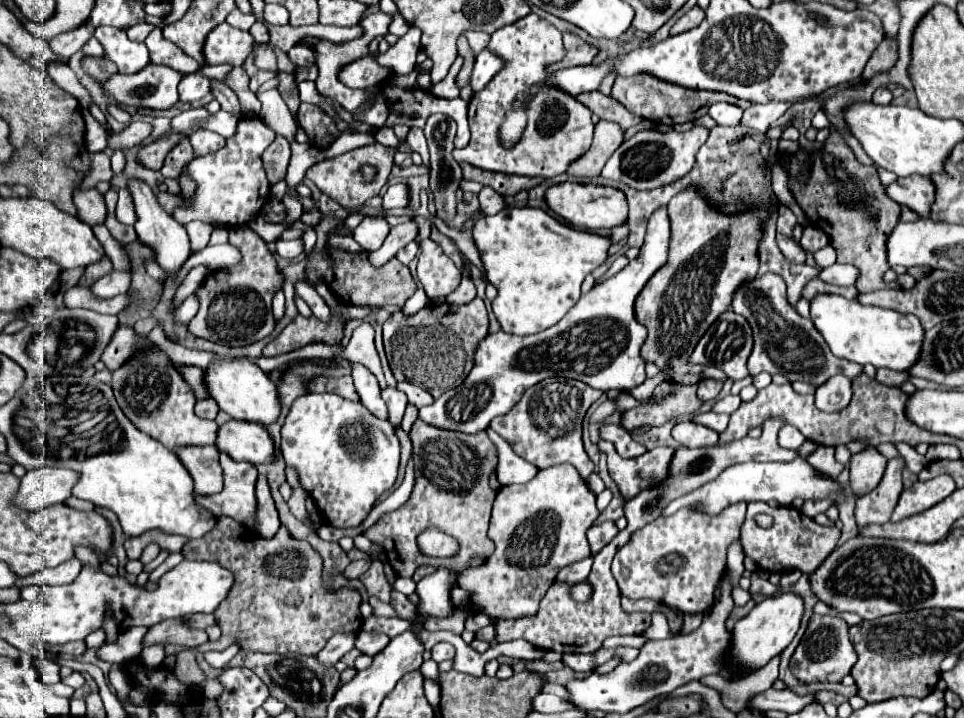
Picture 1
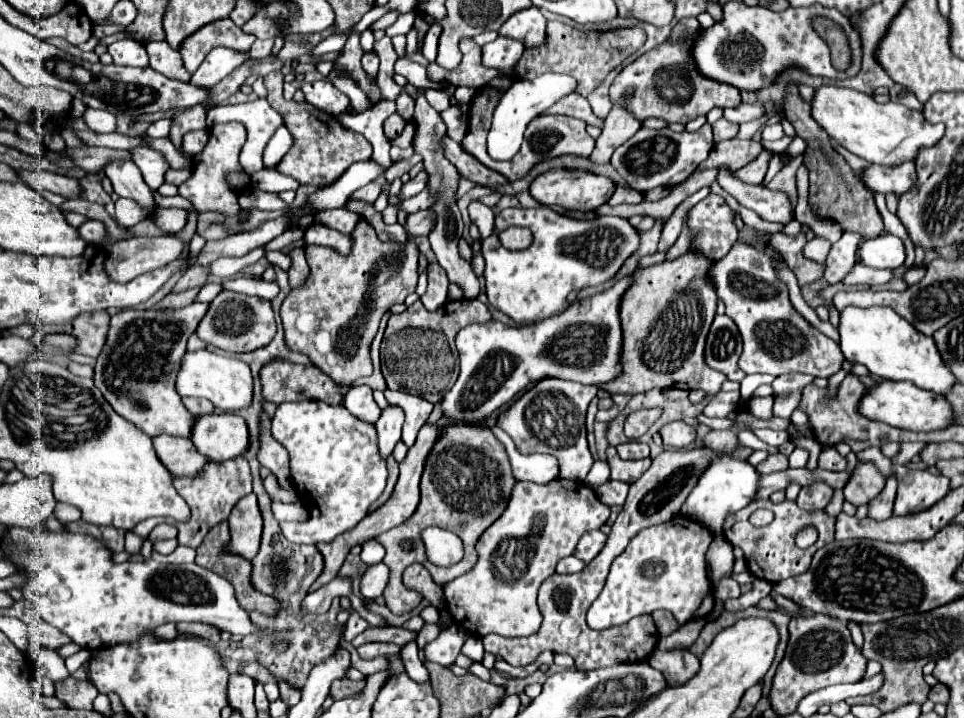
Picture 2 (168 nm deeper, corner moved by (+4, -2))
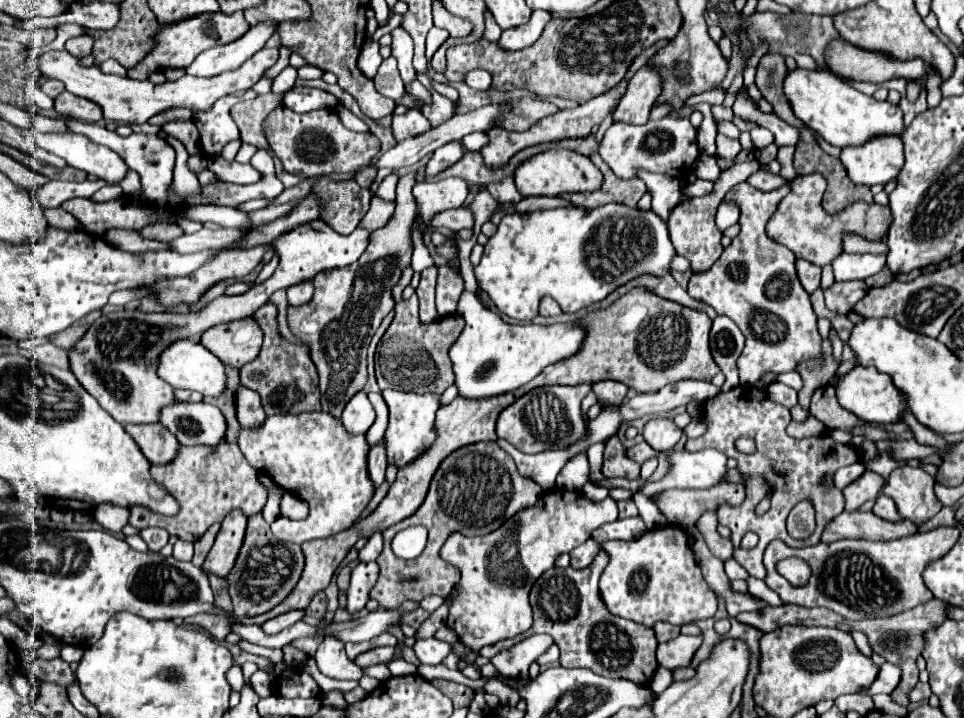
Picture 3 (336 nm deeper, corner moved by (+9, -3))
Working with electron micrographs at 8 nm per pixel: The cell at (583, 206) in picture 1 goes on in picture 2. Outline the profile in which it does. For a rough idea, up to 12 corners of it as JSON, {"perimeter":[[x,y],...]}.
{"perimeter":[[555,169],[529,193],[541,205],[593,213],[615,193],[607,177]]}

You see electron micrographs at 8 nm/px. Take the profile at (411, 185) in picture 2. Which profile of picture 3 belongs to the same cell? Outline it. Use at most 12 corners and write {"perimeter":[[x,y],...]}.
{"perimeter":[[450,142],[438,148],[426,176],[436,176],[462,158],[462,144]]}

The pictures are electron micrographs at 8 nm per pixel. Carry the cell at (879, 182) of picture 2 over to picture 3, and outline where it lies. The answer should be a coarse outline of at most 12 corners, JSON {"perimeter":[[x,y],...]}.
{"perimeter":[[900,136],[842,148],[856,184],[886,184],[904,164]]}

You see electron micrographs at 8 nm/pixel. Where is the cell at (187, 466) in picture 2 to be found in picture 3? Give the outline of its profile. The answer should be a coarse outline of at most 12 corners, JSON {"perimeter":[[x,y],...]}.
{"perimeter":[[126,424],[150,464],[168,464],[178,440],[160,424]]}

